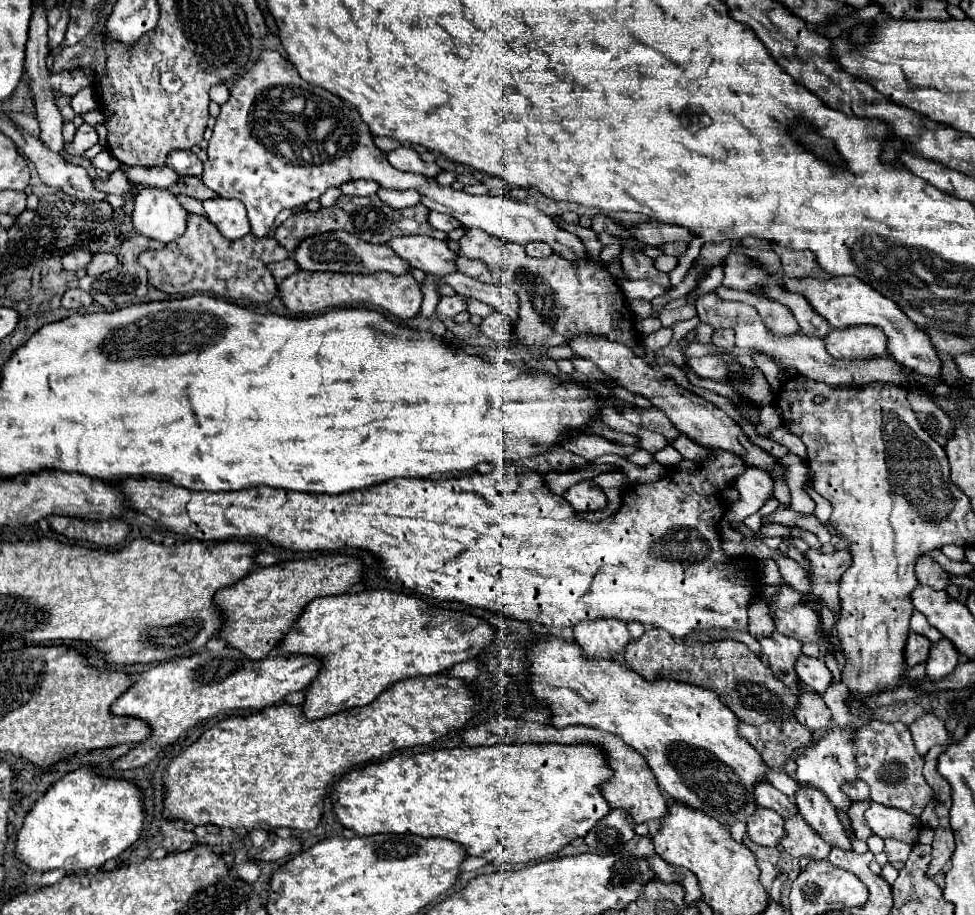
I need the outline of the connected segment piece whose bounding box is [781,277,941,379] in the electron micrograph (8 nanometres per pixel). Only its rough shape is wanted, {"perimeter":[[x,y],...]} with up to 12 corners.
{"perimeter":[[781,277],[835,329],[879,327],[899,365],[937,379],[927,333],[857,277]]}

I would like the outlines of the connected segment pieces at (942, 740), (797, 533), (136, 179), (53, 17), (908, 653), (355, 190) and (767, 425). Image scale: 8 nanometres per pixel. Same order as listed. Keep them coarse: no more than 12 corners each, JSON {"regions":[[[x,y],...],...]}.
{"regions":[[[931,713],[909,725],[915,747],[925,755],[933,745],[951,745],[943,721]],[[793,527],[791,536],[803,539],[810,547],[820,549],[822,544],[809,531]],[[119,165],[135,185],[169,189],[177,181],[171,167]],[[55,5],[47,13],[49,47],[65,39],[69,11]],[[911,631],[905,645],[905,665],[925,661],[931,641]],[[365,179],[341,185],[345,195],[375,195],[379,185]],[[769,403],[761,407],[759,426],[761,437],[783,425],[781,411]]]}

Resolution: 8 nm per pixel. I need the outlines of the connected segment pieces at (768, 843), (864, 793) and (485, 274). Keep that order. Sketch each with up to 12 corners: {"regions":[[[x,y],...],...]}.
{"regions":[[[757,807],[747,819],[753,843],[775,847],[785,837],[783,817]],[[861,779],[845,783],[851,801],[869,801],[869,787]],[[459,257],[457,269],[483,283],[495,283],[483,261]]]}

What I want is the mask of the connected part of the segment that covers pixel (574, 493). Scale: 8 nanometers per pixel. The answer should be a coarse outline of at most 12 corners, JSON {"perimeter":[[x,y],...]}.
{"perimeter":[[593,479],[563,497],[575,511],[599,511],[607,497]]}

